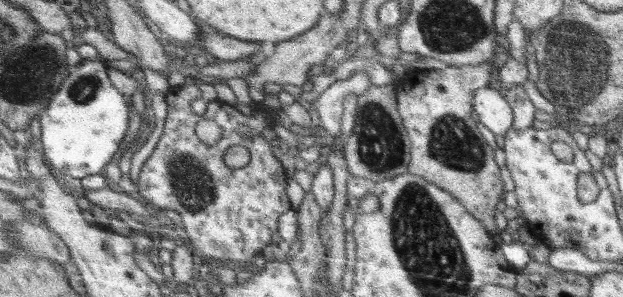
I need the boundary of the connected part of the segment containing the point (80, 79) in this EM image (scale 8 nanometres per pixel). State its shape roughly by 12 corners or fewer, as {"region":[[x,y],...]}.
{"region":[[101,58],[40,114],[55,169],[78,182],[117,153],[129,105]]}

